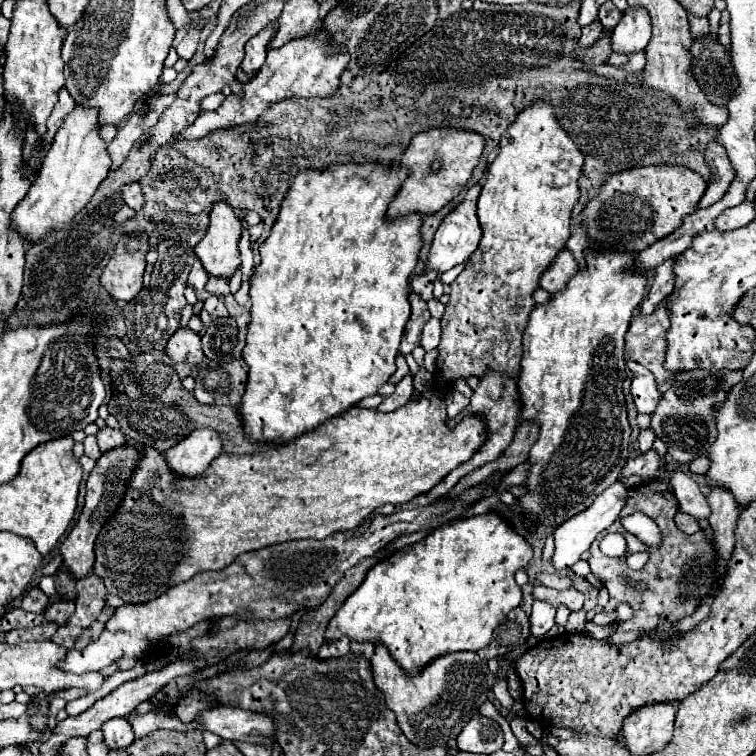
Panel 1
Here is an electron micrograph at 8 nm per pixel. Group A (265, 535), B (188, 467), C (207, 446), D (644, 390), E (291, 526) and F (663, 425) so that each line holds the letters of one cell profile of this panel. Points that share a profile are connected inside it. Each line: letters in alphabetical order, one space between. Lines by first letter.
A E
B C
D
F

